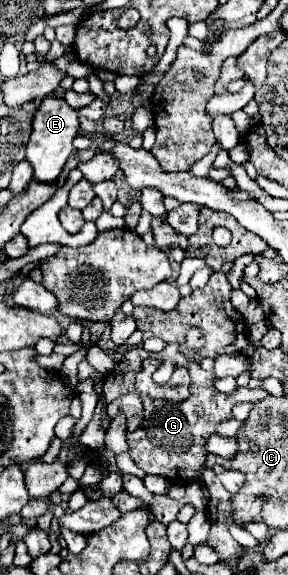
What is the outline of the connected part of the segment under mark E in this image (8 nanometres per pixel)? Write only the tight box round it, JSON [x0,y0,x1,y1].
[25,96,79,182]

